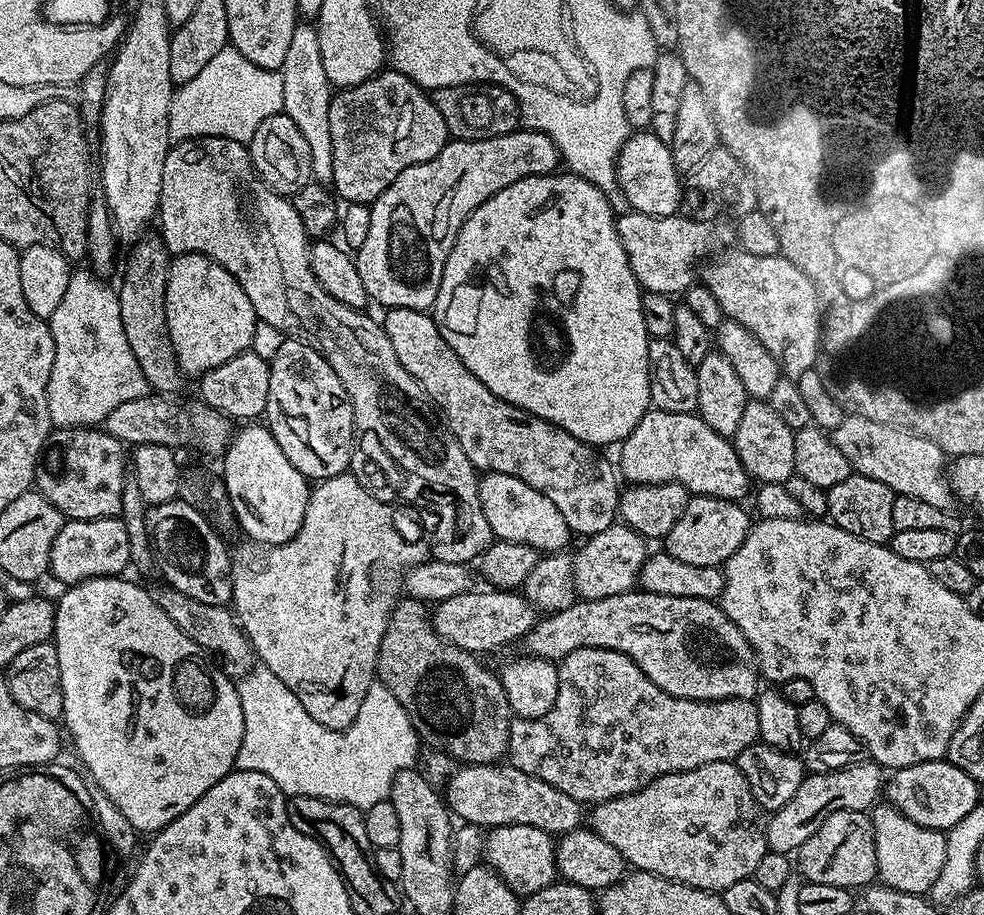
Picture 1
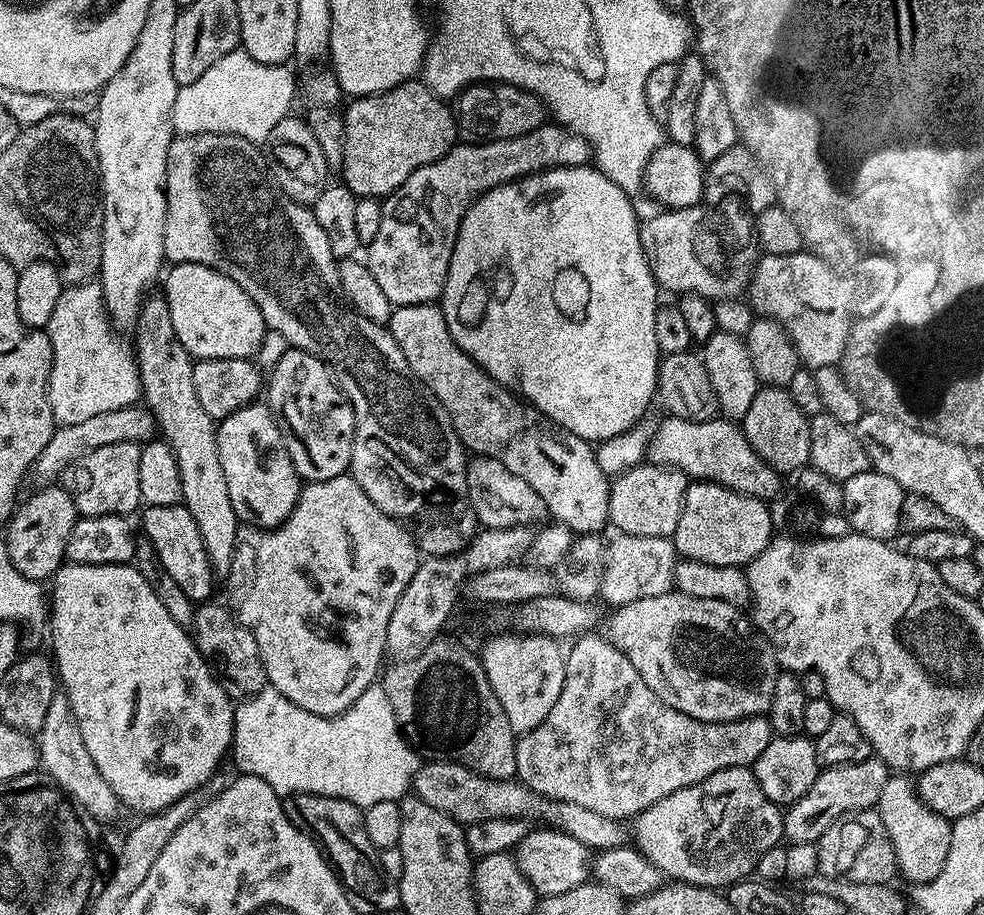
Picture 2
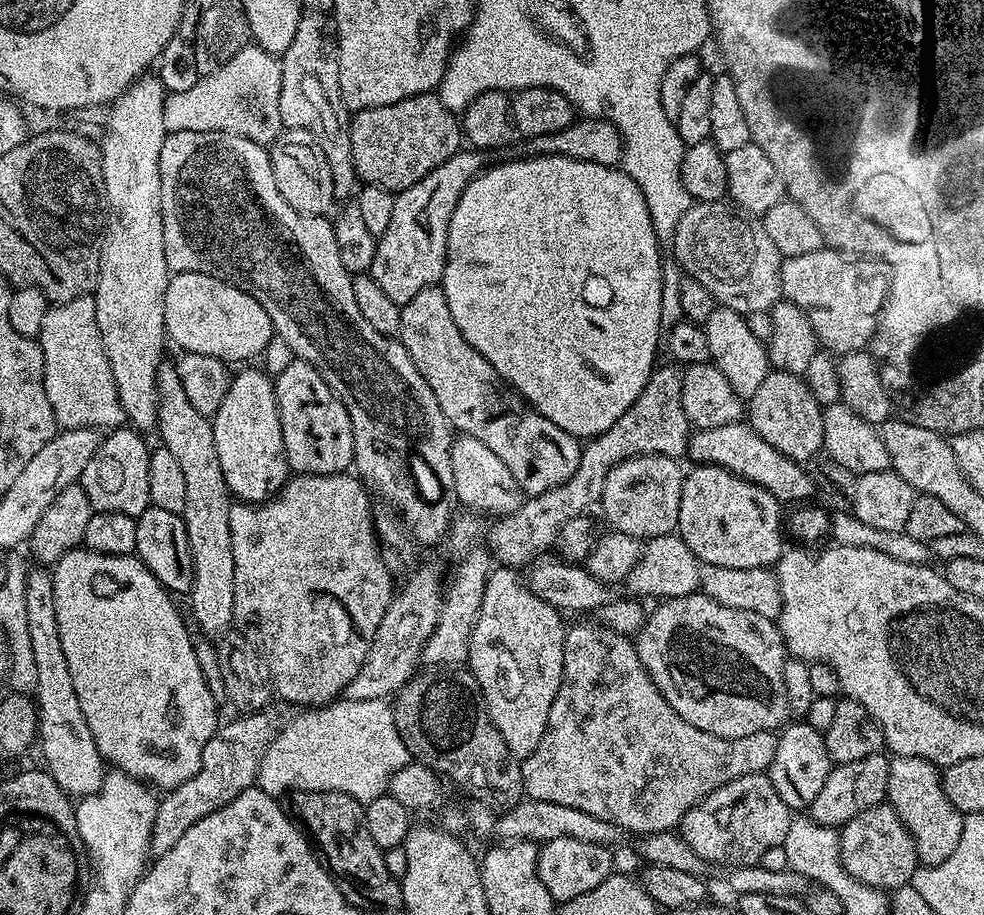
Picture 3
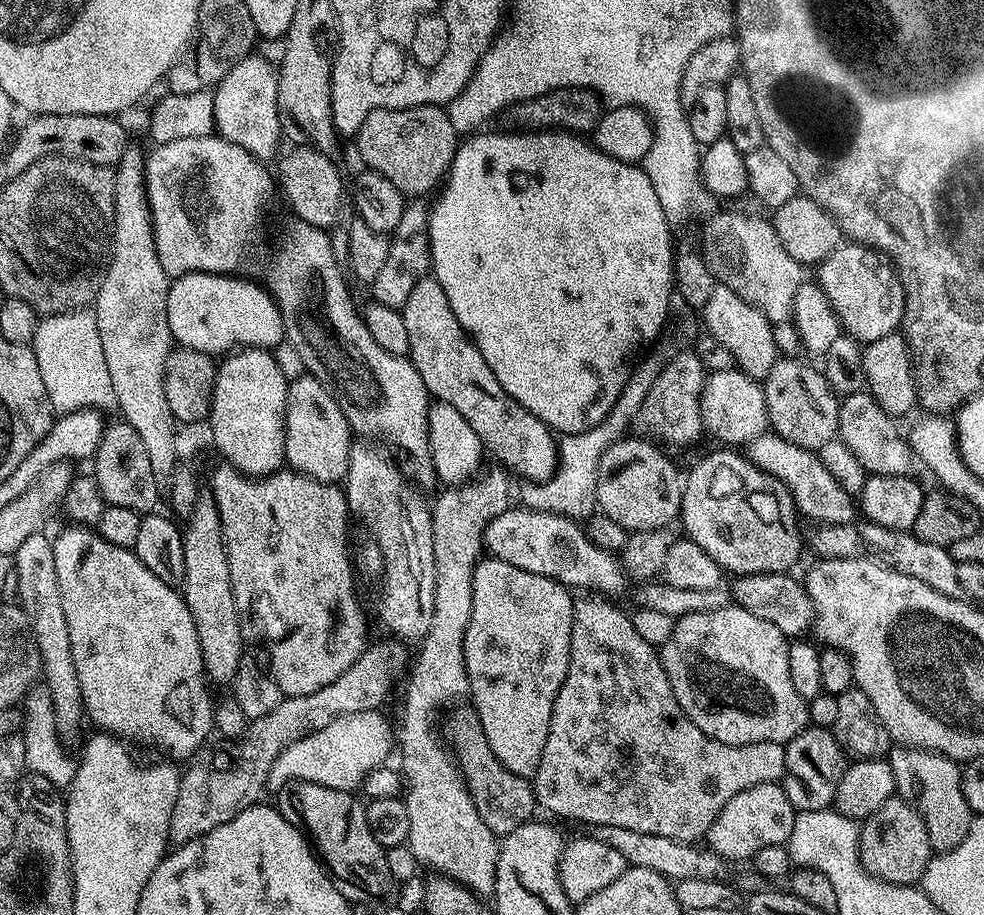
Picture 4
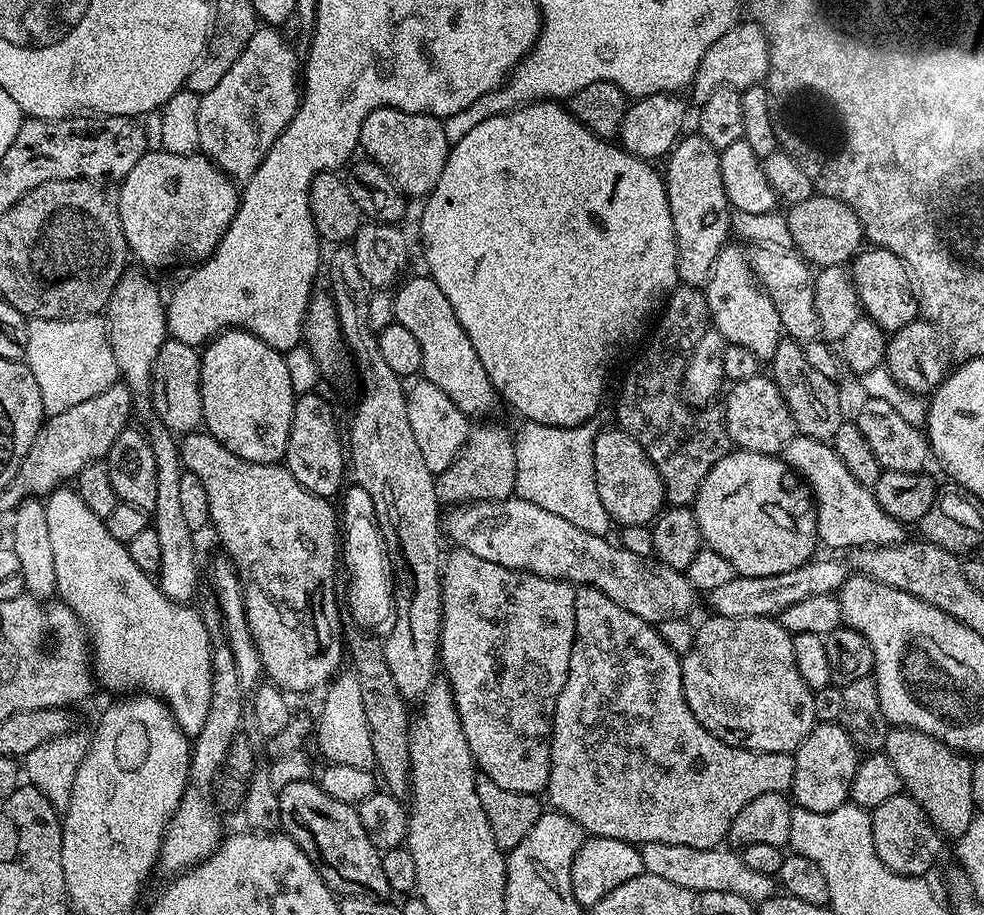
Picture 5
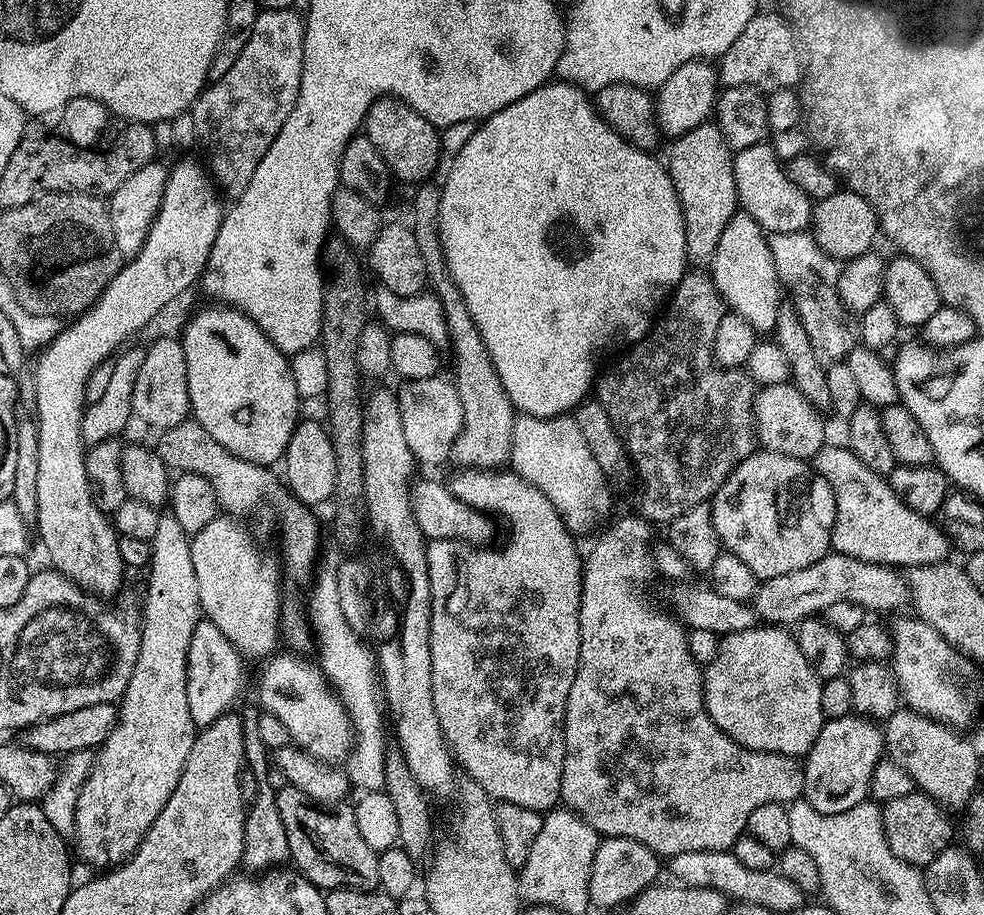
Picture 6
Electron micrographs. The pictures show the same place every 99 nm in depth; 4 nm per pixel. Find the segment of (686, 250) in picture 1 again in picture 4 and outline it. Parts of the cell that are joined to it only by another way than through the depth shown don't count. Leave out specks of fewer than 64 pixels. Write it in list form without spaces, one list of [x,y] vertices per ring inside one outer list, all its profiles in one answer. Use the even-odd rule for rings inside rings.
[[[713,211],[700,232],[698,251],[706,266],[714,274],[717,285],[734,290],[750,302],[771,324],[787,324],[792,318],[794,294],[802,283],[802,266],[786,254],[778,234],[771,223],[760,216],[747,216],[744,212]]]

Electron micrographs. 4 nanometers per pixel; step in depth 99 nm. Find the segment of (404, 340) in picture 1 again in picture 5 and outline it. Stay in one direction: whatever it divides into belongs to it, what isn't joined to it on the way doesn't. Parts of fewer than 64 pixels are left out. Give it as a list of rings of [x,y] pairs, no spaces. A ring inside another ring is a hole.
[[[421,274],[407,280],[395,289],[392,297],[395,323],[406,326],[406,330],[418,338],[418,346],[422,346],[424,355],[420,367],[423,379],[438,386],[438,390],[442,390],[442,394],[446,394],[446,398],[450,398],[450,402],[454,402],[465,416],[491,417],[488,415],[498,405],[496,387],[490,382],[490,374],[486,374],[486,366],[482,366],[466,330],[462,330],[462,322],[458,322],[454,306],[450,306],[446,294],[438,290],[438,282],[434,282],[431,276]]]

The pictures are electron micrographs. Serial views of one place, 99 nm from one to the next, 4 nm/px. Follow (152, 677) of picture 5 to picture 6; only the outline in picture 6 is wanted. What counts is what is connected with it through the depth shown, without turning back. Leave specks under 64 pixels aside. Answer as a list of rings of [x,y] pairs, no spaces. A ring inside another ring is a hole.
[[[180,160],[173,168],[167,169],[167,174],[160,209],[146,234],[140,252],[121,267],[120,273],[108,283],[103,294],[88,309],[75,317],[69,323],[72,324],[69,328],[68,325],[61,327],[59,334],[46,347],[40,349],[35,357],[34,419],[38,430],[38,510],[34,524],[35,527],[40,527],[40,540],[52,559],[51,567],[75,582],[85,592],[91,592],[101,598],[112,598],[108,596],[114,595],[123,586],[126,569],[122,554],[118,554],[118,533],[106,513],[94,506],[90,482],[86,482],[86,445],[82,434],[82,418],[88,395],[88,380],[93,370],[99,368],[121,345],[128,342],[123,340],[128,340],[135,332],[142,331],[171,300],[178,299],[191,284],[195,285],[204,275],[204,267],[208,264],[210,250],[214,246],[214,238],[218,238],[220,222],[225,213],[225,209],[220,208],[221,193],[203,163],[200,165],[196,160]],[[201,618],[190,638],[188,665],[186,666],[186,703],[190,706],[190,718],[194,718],[197,729],[210,726],[223,712],[229,711],[244,688],[244,667],[246,661],[214,626],[214,622]]]

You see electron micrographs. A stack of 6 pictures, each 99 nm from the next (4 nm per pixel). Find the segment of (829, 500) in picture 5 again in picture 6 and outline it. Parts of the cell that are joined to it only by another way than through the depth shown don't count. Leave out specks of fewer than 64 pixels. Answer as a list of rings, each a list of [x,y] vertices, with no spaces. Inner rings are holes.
[[[832,442],[819,448],[810,461],[816,472],[826,478],[836,503],[836,521],[832,531],[832,552],[858,558],[871,564],[887,564],[897,570],[914,566],[943,564],[949,559],[950,541],[939,523],[918,514],[894,494],[887,479],[869,470],[846,446]]]

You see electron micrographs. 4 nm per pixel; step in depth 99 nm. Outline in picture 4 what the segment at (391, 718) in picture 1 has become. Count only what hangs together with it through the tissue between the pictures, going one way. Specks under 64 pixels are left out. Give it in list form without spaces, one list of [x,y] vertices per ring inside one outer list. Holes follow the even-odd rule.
[[[377,710],[339,716],[330,726],[322,726],[322,730],[294,742],[274,762],[268,775],[268,788],[278,790],[291,780],[305,780],[343,792],[359,789],[370,770],[381,767],[387,761],[384,759],[394,752],[394,728],[382,713]]]

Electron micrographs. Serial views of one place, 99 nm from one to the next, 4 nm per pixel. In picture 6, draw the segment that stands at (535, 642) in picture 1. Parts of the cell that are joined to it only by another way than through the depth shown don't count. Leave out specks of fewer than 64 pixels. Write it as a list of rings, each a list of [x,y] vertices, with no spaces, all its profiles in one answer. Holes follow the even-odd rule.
[[[757,626],[730,633],[721,639],[714,662],[703,674],[704,705],[718,730],[755,752],[807,756],[825,722],[822,681],[787,627]]]

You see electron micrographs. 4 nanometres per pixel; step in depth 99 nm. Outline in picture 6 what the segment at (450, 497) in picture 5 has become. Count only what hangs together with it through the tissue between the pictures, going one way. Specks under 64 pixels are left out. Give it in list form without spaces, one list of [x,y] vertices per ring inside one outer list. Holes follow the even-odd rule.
[[[424,182],[413,192],[416,193],[412,196],[410,227],[414,238],[418,238],[418,250],[422,250],[422,262],[426,262],[431,295],[436,296],[438,302],[442,302],[452,364],[456,367],[454,383],[458,390],[458,402],[462,402],[462,430],[458,438],[454,438],[450,460],[451,463],[456,463],[457,469],[500,470],[511,458],[511,440],[518,413],[506,394],[506,386],[502,386],[502,378],[498,378],[498,370],[494,370],[494,362],[490,362],[490,354],[482,342],[482,334],[478,334],[478,326],[474,326],[474,318],[470,318],[470,310],[466,307],[462,292],[458,290],[458,286],[454,286],[454,278],[450,278],[450,270],[446,266],[440,241],[438,223],[440,188],[432,185],[432,182]]]

